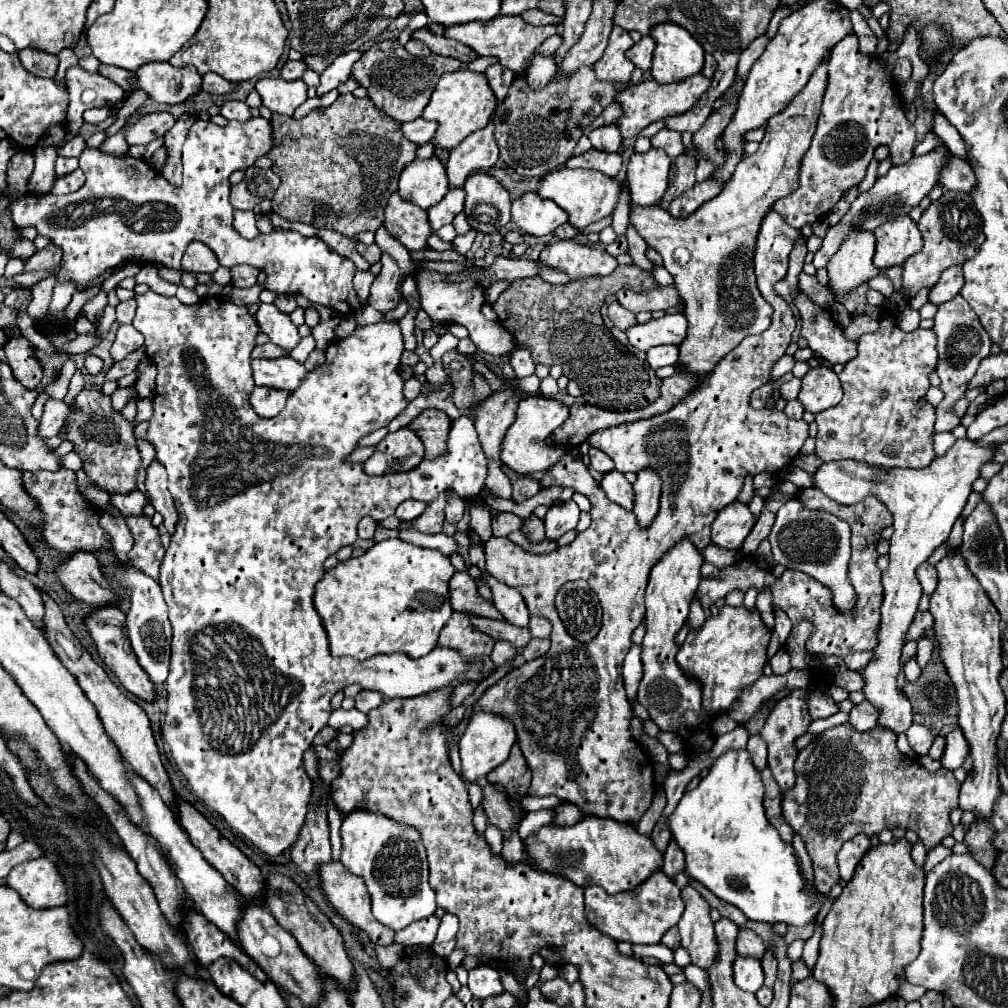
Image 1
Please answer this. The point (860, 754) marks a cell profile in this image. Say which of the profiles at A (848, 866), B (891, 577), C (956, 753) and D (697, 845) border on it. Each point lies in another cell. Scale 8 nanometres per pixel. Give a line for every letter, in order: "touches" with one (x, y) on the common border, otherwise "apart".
A: touches (841, 849)
B: touches (889, 728)
C: touches (947, 769)
D: touches (816, 888)

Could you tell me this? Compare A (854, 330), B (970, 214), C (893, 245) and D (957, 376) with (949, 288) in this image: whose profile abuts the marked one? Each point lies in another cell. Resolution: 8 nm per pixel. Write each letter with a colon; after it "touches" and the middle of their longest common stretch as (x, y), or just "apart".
A: apart
B: touches (944, 270)
C: apart
D: touches (949, 299)

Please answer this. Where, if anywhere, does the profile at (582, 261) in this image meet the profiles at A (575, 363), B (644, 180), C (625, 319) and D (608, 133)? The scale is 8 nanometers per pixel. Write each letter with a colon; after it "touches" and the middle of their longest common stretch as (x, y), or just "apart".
A: touches (595, 274)
B: apart
C: apart
D: apart

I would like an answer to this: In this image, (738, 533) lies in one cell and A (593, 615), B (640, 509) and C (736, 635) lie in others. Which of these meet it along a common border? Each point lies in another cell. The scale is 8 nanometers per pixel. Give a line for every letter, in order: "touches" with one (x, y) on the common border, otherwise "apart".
A: apart
B: apart
C: apart

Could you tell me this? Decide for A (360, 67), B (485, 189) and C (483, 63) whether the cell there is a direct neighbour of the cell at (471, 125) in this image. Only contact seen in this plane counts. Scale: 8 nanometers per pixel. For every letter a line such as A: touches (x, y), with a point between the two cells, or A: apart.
A: touches (436, 86)
B: apart
C: touches (473, 71)

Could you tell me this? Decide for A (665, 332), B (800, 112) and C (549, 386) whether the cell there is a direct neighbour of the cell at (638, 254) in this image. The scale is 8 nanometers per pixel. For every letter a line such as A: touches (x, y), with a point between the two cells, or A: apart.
A: apart
B: touches (639, 235)
C: apart

